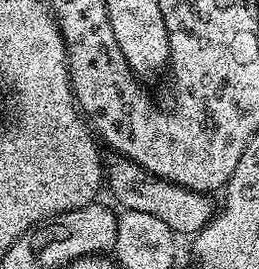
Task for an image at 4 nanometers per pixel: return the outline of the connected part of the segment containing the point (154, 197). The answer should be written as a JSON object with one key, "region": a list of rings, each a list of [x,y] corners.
{"region":[[[121,157],[109,162],[106,169],[106,185],[113,197],[121,204],[123,210],[134,212],[147,212],[159,218],[174,231],[176,235],[186,234],[187,237],[195,235],[211,220],[215,214],[211,196],[201,191],[192,191],[186,187],[177,186],[166,179],[150,175],[142,166],[136,165],[130,159]]]}

